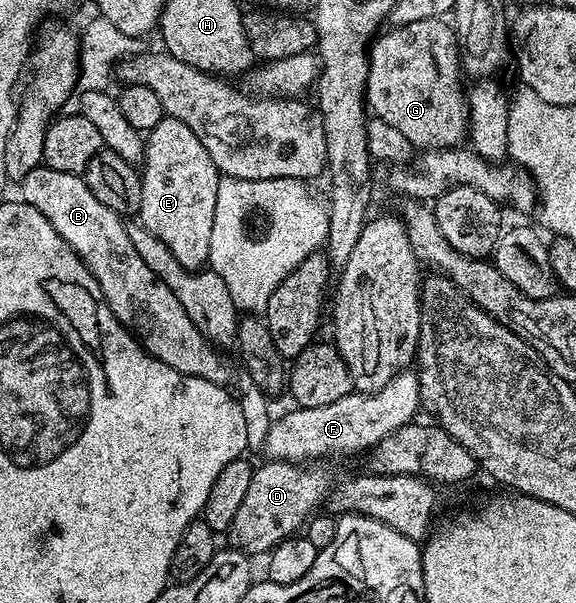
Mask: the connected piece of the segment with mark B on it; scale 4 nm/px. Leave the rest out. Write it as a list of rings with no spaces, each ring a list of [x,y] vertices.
[[[43,164],[24,176],[20,189],[21,201],[28,203],[39,218],[43,218],[47,226],[51,226],[54,233],[74,249],[88,272],[92,272],[96,284],[100,284],[102,298],[118,323],[126,327],[152,357],[168,364],[168,368],[176,368],[176,372],[185,378],[196,376],[200,380],[215,382],[217,386],[229,383],[230,370],[218,355],[221,353],[214,343],[205,338],[196,324],[192,324],[180,300],[172,296],[172,288],[168,288],[168,284],[164,284],[164,280],[140,260],[140,252],[136,252],[132,240],[128,240],[126,222],[112,212],[112,208],[100,204],[100,200],[92,196],[92,188],[88,188],[83,175],[56,172],[56,168]]]

